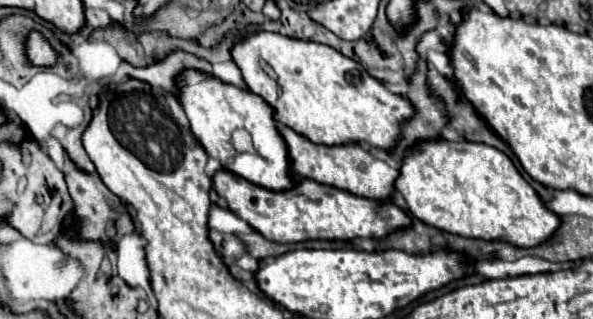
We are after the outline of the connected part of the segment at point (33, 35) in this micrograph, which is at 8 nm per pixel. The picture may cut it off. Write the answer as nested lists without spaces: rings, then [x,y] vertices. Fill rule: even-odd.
[[[32,29],[26,37],[26,59],[36,67],[54,67],[58,63],[58,53],[50,45],[50,41],[36,29]]]

